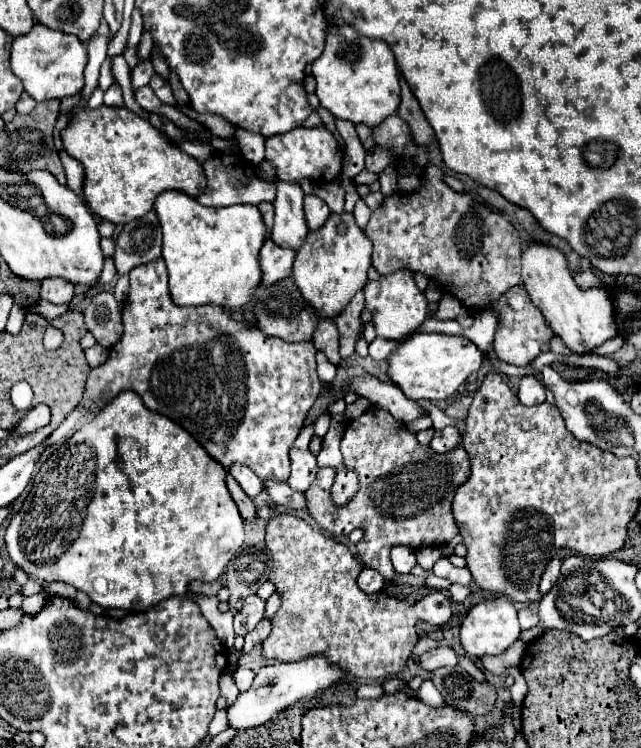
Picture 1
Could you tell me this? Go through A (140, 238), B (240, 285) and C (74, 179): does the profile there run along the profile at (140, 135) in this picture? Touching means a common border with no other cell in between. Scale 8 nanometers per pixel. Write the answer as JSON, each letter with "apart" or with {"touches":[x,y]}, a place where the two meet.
{"A":{"touches":[138,217]},"B":{"touches":[177,191]},"C":{"touches":[81,165]}}

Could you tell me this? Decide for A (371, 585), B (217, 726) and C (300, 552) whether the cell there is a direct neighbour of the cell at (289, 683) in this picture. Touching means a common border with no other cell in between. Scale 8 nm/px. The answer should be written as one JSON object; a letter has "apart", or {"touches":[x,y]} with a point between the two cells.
{"A":"apart","B":{"touches":[226,718]},"C":{"touches":[316,655]}}

